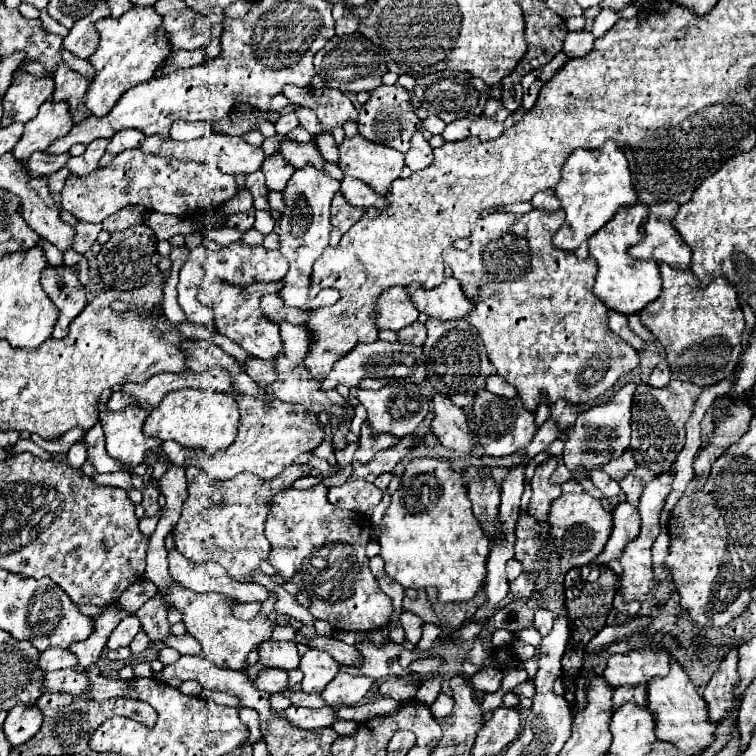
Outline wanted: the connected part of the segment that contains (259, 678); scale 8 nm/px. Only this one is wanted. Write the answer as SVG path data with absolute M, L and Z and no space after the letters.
M262 669L254 679L254 685L264 689L266 693L284 691L286 683L288 683L288 675L284 671L274 671L274 669Z

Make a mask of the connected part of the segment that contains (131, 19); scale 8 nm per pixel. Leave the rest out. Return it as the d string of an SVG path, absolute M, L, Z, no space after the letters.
M132 7L118 19L104 17L96 21L96 31L100 33L100 43L88 57L88 63L94 67L96 75L90 79L84 95L84 107L92 115L102 117L110 111L110 107L114 107L124 91L154 77L156 65L166 59L170 45L166 39L156 39L156 33L164 33L164 29L162 17L154 11L154 7Z

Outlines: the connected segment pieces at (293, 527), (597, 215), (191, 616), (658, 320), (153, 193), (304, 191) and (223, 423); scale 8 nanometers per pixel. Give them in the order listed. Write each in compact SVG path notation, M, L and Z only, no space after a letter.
M314 485L310 489L284 489L274 495L270 507L270 519L266 521L266 537L272 543L270 551L270 565L282 575L286 581L298 585L300 593L310 599L308 611L314 619L328 621L334 631L374 631L388 625L392 613L392 599L378 587L376 577L370 573L368 557L364 553L366 543L372 537L370 519L364 513L344 511L328 503L326 487Z
M606 141L600 149L576 149L562 167L562 179L556 187L560 209L566 213L566 221L554 235L552 243L558 249L574 251L580 243L588 241L600 227L604 227L622 205L638 201L632 189L632 177L628 161L614 141Z
M170 581L166 591L168 593L164 595L164 603L170 609L178 609L182 613L182 621L184 621L188 633L200 641L200 645L204 649L204 657L210 659L212 663L216 663L218 667L242 671L248 653L258 643L268 641L276 627L266 615L256 615L250 621L238 619L232 613L234 603L228 601L222 593L194 593L190 589L186 589L184 585L180 585L178 581Z
M660 263L660 275L664 283L660 297L648 303L638 315L642 325L664 345L672 377L700 387L710 387L732 377L740 359L744 315L730 283L718 279L710 287L700 289L692 271L674 271L666 263Z
M134 147L118 153L106 167L94 169L86 179L70 175L60 193L60 203L80 221L102 223L108 215L130 203L138 203L150 211L183 217L195 213L203 214L206 209L216 209L220 203L228 201L234 195L234 177L222 173L210 163L150 155L144 153L140 147Z
M306 165L302 169L296 169L292 179L288 181L286 189L282 191L286 209L278 221L278 235L280 235L280 253L288 259L290 271L282 279L280 297L290 307L300 309L314 309L322 305L330 305L338 301L338 291L324 289L316 297L308 295L308 279L314 261L322 255L322 251L328 247L330 237L330 201L338 193L340 181L332 179L324 169L316 169L314 165Z
M178 389L168 393L160 405L156 405L143 424L143 433L148 437L158 437L162 441L174 439L190 449L220 451L226 449L238 433L238 405L236 399L218 391L204 389Z

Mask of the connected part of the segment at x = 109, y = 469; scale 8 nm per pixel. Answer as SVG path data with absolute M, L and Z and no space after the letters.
M98 422L86 433L84 443L88 447L88 461L96 469L96 473L114 473L118 471L118 463L110 459L105 451L105 436L102 424Z

